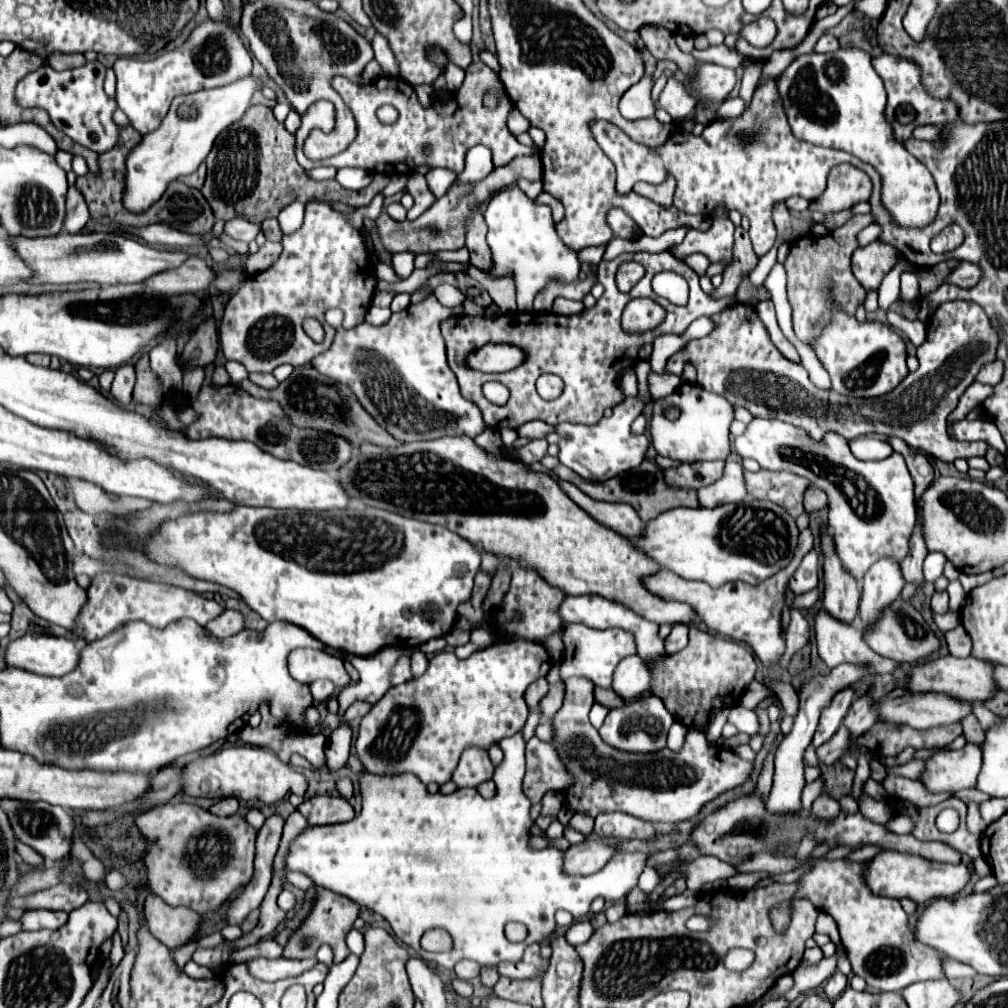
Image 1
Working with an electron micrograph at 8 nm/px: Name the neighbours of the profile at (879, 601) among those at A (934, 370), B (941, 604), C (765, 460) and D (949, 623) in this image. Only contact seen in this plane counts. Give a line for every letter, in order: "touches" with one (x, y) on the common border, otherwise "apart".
A: apart
B: apart
C: touches (876, 561)
D: apart

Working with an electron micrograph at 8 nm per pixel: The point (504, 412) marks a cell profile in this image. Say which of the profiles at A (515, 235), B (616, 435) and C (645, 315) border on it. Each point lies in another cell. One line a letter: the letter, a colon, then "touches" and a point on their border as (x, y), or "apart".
A: touches (525, 311)
B: touches (581, 423)
C: touches (639, 331)

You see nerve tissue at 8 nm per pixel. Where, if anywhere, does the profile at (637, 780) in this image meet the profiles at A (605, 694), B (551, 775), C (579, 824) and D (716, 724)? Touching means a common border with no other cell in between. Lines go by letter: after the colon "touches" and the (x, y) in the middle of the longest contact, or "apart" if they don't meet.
A: touches (593, 694)
B: touches (563, 764)
C: touches (585, 814)
D: touches (709, 743)

